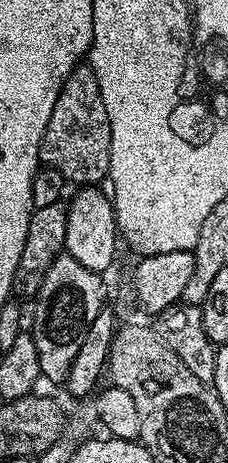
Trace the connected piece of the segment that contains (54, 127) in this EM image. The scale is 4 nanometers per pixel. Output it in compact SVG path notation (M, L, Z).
M80 63L65 79L61 95L57 95L49 127L39 148L39 159L46 168L61 171L63 178L72 186L95 187L108 180L110 158L111 128L101 99L101 87L97 87L97 75L90 64Z

